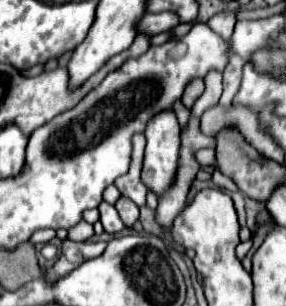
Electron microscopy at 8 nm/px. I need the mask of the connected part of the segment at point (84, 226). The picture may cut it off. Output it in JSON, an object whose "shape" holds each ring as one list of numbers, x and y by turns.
{"shape":[[80,221,76,227,72,227,68,231,68,239,72,239,72,241,88,241,92,235,94,235,94,229,86,221]]}

